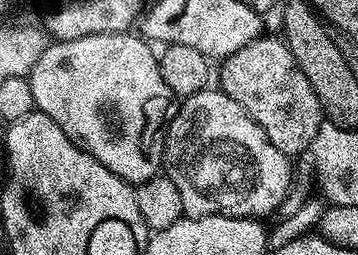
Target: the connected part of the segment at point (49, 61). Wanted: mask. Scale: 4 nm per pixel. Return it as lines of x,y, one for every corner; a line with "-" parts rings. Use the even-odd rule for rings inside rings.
128,31
126,33
106,33
105,35
85,35
81,39
73,39
72,41
55,41
48,44
47,50
43,52
41,59
37,59
37,63
31,68
29,74
33,99
35,100
34,108
40,113
49,115
49,119
53,119
53,123
57,123
57,127
61,127
61,131
65,131
65,135
69,135
71,141
81,146
85,152
91,153
93,159
97,159
102,165
109,167
109,171
113,171
113,175
117,175
122,181
128,183
147,181
160,172
163,160
163,147
160,141
164,136
165,126
159,122
159,111
169,113
173,105
171,104
173,99
171,88
165,83
165,79
161,79
156,50
151,50
154,48
142,36
136,35
134,37
133,34
134,32

